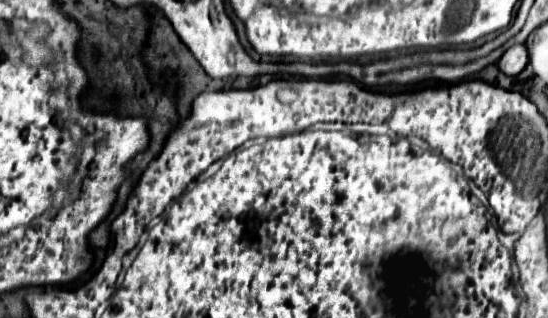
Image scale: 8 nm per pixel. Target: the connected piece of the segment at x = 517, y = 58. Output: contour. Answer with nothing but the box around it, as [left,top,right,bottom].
[497,44,529,76]

